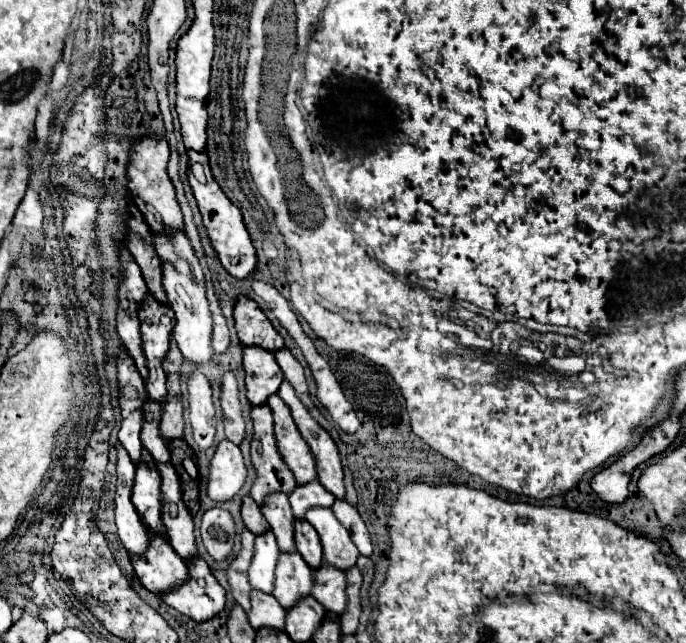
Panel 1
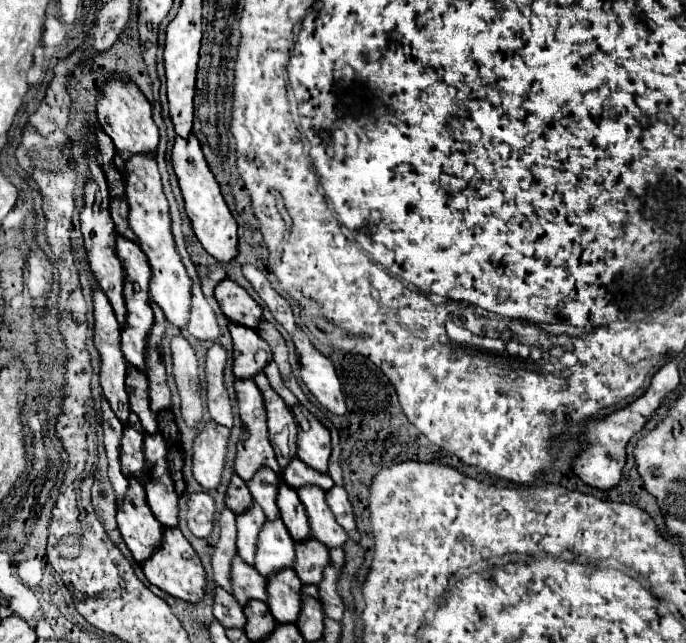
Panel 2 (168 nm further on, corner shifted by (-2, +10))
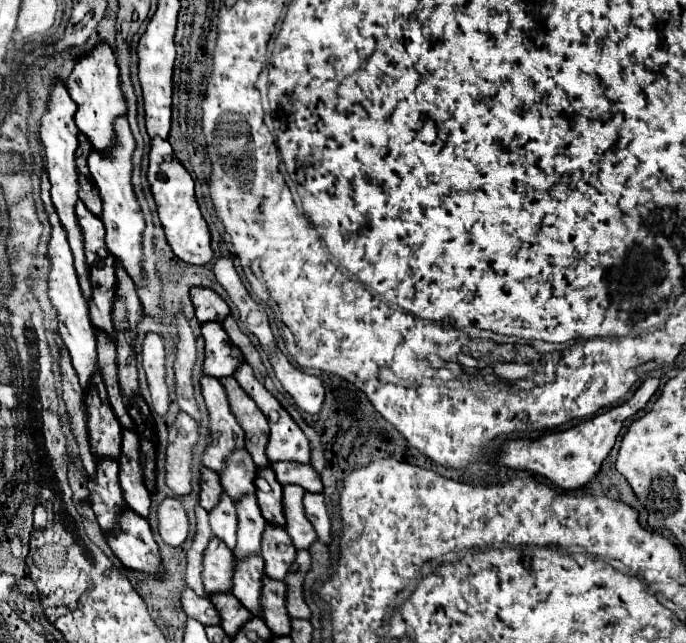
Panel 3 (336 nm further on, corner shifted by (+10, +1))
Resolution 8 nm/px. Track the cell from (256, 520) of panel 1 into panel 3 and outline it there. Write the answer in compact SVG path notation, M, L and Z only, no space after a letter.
M200 467L200 495L198 495L198 503L210 511L216 503L218 503L218 497L222 493L220 489L220 481L218 481L218 473L212 471L212 469L206 469L206 467Z

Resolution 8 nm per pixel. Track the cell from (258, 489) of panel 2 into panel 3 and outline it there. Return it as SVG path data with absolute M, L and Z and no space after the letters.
M236 449L226 457L226 465L220 471L222 489L232 499L238 499L242 493L254 493L254 473L256 465L250 461L246 449Z

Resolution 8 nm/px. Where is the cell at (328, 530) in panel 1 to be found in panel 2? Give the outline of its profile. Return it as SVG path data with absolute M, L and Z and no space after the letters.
M306 486L298 490L298 498L304 504L308 520L310 520L312 538L320 540L328 548L342 548L348 540L348 534L336 522L334 514L330 512L326 504L324 494L326 492L322 492L322 488L314 488L314 486Z

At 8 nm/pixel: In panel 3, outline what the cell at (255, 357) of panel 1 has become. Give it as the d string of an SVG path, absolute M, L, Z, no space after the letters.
M216 321L202 323L204 337L204 363L202 371L210 377L228 377L242 363L242 353L236 345L230 345L224 329Z

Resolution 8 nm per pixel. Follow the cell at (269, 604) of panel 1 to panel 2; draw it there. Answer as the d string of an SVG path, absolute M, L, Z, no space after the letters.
M236 556L232 564L232 580L234 580L234 596L242 606L246 606L250 600L268 602L266 580L262 580L256 568L248 566L240 556Z

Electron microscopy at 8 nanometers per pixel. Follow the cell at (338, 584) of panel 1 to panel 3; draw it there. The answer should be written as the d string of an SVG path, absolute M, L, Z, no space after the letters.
M268 525L262 533L260 555L264 559L264 569L268 577L282 581L296 557L296 549L288 537L288 533L278 525Z

